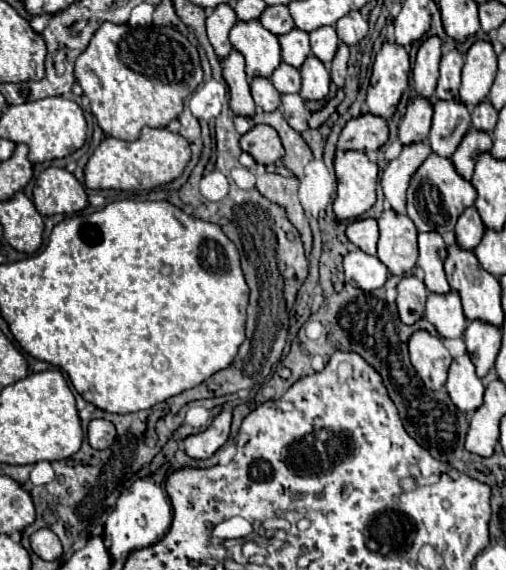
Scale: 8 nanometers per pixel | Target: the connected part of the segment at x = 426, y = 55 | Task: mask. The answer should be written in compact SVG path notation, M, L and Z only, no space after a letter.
M427 37L419 47L415 67L413 67L415 91L423 99L433 99L437 79L439 79L439 59L441 59L439 37Z

